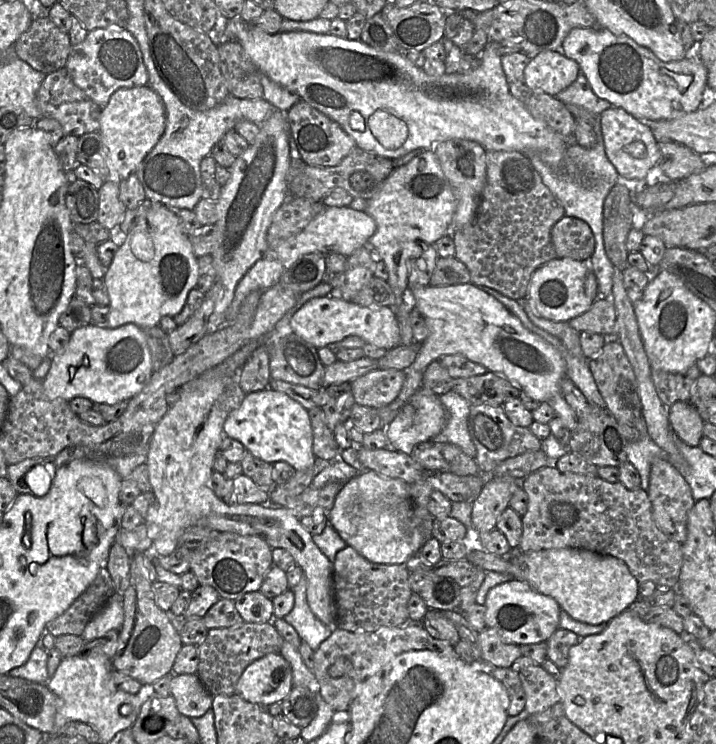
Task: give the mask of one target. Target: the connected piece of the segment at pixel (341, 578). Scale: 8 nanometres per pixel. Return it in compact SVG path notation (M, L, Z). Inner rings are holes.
M346 546L332 562L332 581L336 604L335 628L349 632L375 632L383 627L400 627L409 619L408 602L413 594L407 564L385 565L368 561Z

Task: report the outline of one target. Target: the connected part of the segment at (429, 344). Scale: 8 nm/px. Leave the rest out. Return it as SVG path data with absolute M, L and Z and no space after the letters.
M472 283L450 286L411 287L414 306L425 319L428 336L419 345L415 361L404 372L405 382L398 397L380 409L382 420L379 429L395 418L400 409L423 386L423 374L427 366L442 356L460 354L478 363L488 371L500 374L540 403L549 402L560 392L560 382L566 376L566 364L560 352L540 337L528 330L496 298L482 291Z

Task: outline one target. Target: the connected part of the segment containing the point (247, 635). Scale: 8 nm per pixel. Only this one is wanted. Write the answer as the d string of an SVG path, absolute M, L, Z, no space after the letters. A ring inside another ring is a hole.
M242 622L229 628L211 629L206 639L197 645L199 663L196 675L211 695L236 695L236 686L244 670L267 654L280 653L283 641L272 623Z

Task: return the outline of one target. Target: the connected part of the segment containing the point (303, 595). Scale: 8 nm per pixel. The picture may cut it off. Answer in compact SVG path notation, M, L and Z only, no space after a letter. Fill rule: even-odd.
M303 574L299 584L291 589L295 597L294 606L291 612L284 617L284 620L293 626L299 636L315 651L332 634L334 629L320 622L311 611L307 602L307 586L307 579Z

